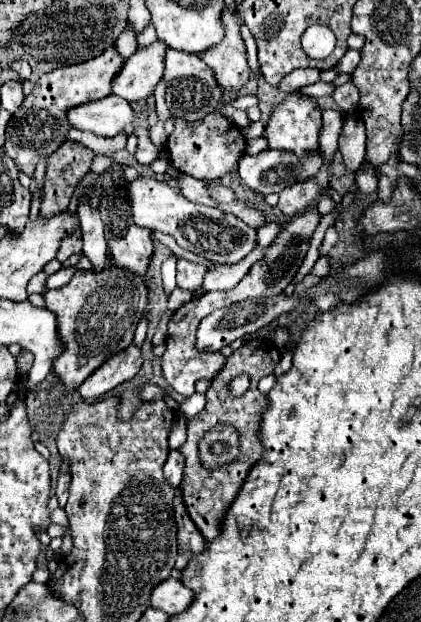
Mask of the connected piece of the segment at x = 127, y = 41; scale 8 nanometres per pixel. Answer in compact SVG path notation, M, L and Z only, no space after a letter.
M126 29L126 31L120 35L120 39L116 41L114 47L116 47L116 51L120 51L120 55L122 55L124 59L132 57L132 51L136 51L136 35L132 35L132 31Z

